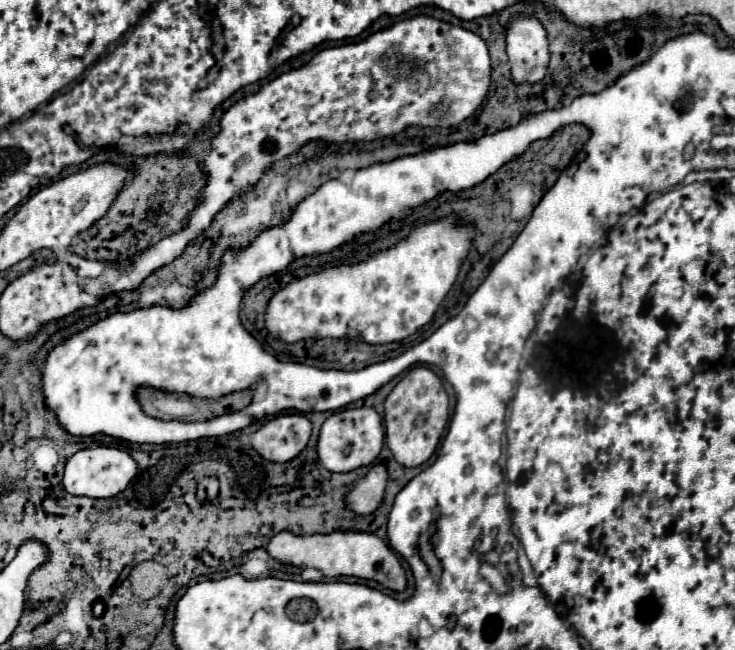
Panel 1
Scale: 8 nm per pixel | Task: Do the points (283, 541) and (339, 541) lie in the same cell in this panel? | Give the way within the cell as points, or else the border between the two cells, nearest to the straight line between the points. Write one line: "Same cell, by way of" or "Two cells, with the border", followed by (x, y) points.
Same cell, by way of (313, 544)

